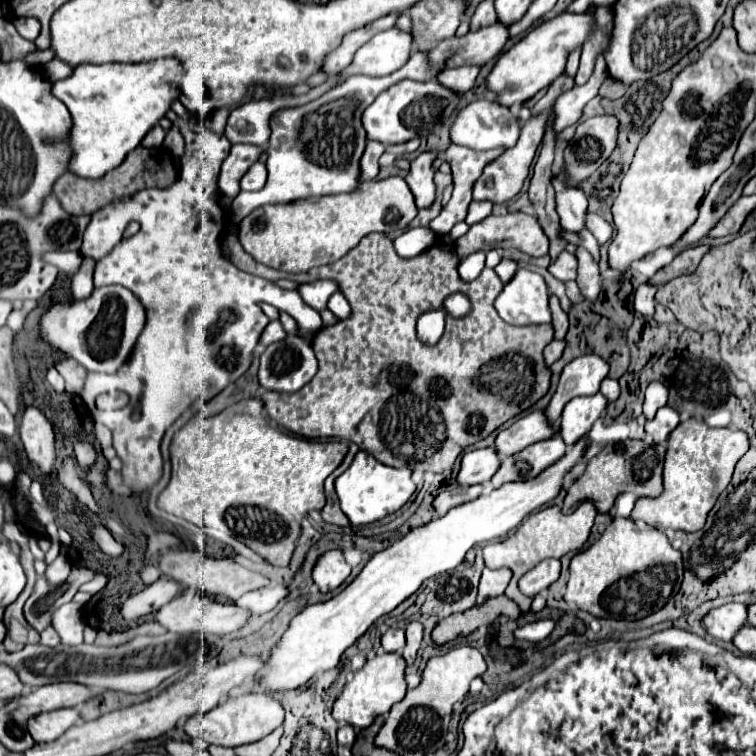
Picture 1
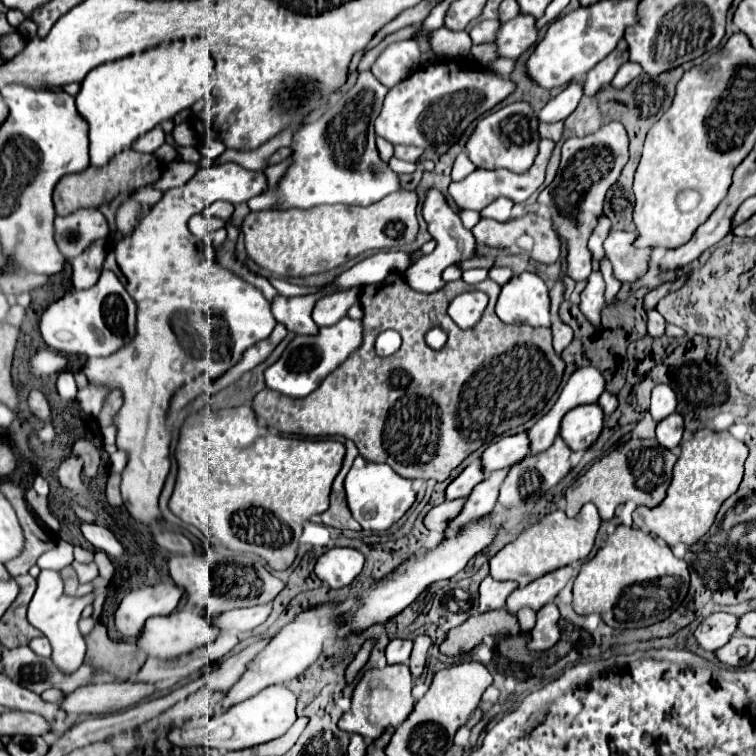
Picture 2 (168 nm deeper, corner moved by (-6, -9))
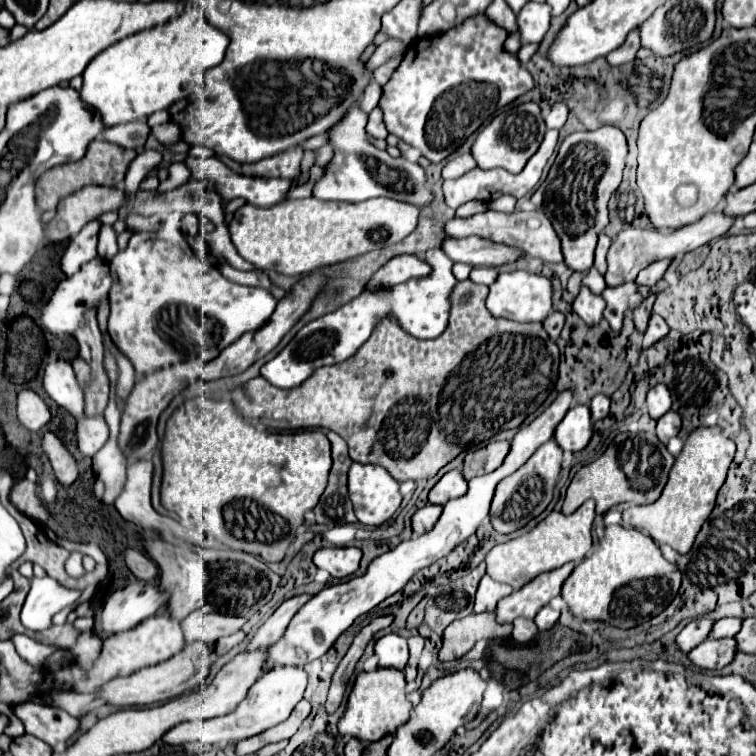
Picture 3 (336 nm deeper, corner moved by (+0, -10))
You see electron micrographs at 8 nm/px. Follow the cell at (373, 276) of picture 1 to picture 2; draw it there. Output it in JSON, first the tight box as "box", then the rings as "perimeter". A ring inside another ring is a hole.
{"box":[252,273,564,481],"perimeter":[[[390,273],[382,283],[372,285],[372,287],[364,287],[362,293],[360,293],[360,305],[362,305],[362,311],[364,311],[364,345],[358,347],[336,371],[332,371],[332,375],[328,375],[328,377],[324,379],[324,383],[322,383],[312,395],[308,395],[308,397],[292,399],[292,397],[274,393],[274,391],[270,391],[270,389],[260,391],[260,393],[254,397],[254,403],[252,403],[252,407],[254,407],[256,415],[258,415],[258,421],[260,421],[262,425],[268,425],[268,427],[278,429],[278,431],[284,433],[284,435],[300,435],[300,437],[334,437],[334,435],[340,435],[340,437],[344,437],[344,439],[352,439],[364,459],[374,461],[374,463],[388,463],[398,475],[402,475],[402,477],[406,477],[406,479],[446,481],[446,479],[450,477],[450,473],[452,473],[470,453],[474,453],[476,449],[492,443],[492,441],[494,441],[496,437],[500,437],[502,433],[506,433],[506,431],[510,431],[510,429],[514,429],[514,427],[520,427],[520,425],[524,425],[526,421],[530,421],[534,415],[538,415],[538,413],[546,407],[548,399],[556,393],[556,389],[558,389],[558,385],[560,385],[560,381],[562,381],[564,361],[562,361],[562,359],[554,353],[554,349],[552,349],[552,331],[550,331],[550,329],[544,329],[544,327],[506,325],[506,323],[502,323],[502,321],[498,319],[498,315],[494,313],[494,305],[496,305],[498,295],[500,295],[500,285],[498,285],[498,283],[492,283],[492,279],[486,279],[486,281],[478,283],[478,285],[468,285],[468,283],[464,283],[462,279],[458,279],[458,281],[446,283],[446,285],[444,285],[440,291],[436,291],[436,293],[418,293],[418,291],[414,291],[414,289],[406,283],[406,279],[404,279],[400,273]],[[466,291],[484,291],[484,293],[490,297],[490,303],[488,303],[488,307],[486,307],[480,323],[478,323],[476,327],[464,331],[464,329],[460,329],[460,327],[448,317],[446,307],[448,307],[448,303],[450,303],[456,295],[466,293]],[[430,327],[442,327],[442,329],[448,333],[448,343],[446,343],[444,349],[432,351],[430,347],[426,347],[426,343],[424,343],[424,333],[426,333]],[[386,329],[394,329],[394,331],[398,331],[398,333],[402,335],[402,347],[398,349],[398,353],[394,353],[394,355],[390,355],[390,357],[378,357],[376,351],[374,351],[374,339],[376,339],[382,331],[386,331]]]}

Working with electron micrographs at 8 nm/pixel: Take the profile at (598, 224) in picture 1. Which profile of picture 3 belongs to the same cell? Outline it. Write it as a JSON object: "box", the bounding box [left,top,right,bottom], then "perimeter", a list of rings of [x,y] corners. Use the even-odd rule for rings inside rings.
{"box":[606,210,734,286],"perimeter":[[[720,210],[708,212],[704,214],[700,220],[686,224],[678,230],[670,230],[670,232],[662,232],[662,230],[640,230],[640,228],[628,228],[624,232],[618,234],[618,238],[612,242],[610,252],[608,252],[608,272],[606,272],[606,286],[618,286],[624,282],[632,282],[638,272],[642,268],[646,268],[648,264],[656,262],[656,260],[664,260],[664,258],[680,258],[686,252],[710,244],[712,240],[724,236],[728,232],[728,228],[732,226],[734,218],[724,216]]]}

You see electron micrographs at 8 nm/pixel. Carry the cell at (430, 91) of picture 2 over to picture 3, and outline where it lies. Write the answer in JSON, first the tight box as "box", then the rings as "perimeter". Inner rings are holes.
{"box":[380,14,534,162],"perimeter":[[[486,14],[470,16],[462,24],[450,28],[440,36],[416,38],[406,50],[402,64],[394,70],[392,80],[382,86],[380,108],[384,112],[384,124],[390,134],[396,134],[400,140],[418,148],[424,158],[430,162],[442,162],[458,146],[462,146],[496,110],[514,102],[522,94],[534,88],[532,74],[520,64],[516,54],[504,50],[508,32],[498,24],[490,22]]]}

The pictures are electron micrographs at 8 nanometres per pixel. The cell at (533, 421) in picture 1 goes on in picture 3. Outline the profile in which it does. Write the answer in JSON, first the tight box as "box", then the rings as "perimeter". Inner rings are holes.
{"box":[462,441,510,480],"perimeter":[[[488,441],[487,444],[482,443],[469,449],[464,458],[462,476],[466,480],[472,480],[474,476],[482,476],[486,472],[496,470],[504,462],[508,450],[510,450],[508,441]]]}

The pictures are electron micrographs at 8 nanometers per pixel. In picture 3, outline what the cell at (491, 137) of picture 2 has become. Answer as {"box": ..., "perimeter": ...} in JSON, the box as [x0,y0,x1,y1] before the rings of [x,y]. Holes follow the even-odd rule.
{"box":[472,102,546,174],"perimeter":[[[526,102],[526,104],[512,108],[510,112],[498,114],[488,126],[480,128],[480,132],[472,144],[472,156],[476,158],[478,166],[484,170],[504,168],[512,174],[518,174],[518,172],[522,172],[522,168],[530,160],[530,156],[534,156],[534,152],[538,150],[538,146],[544,138],[544,132],[546,132],[546,124],[544,124],[540,106],[536,102]]]}

